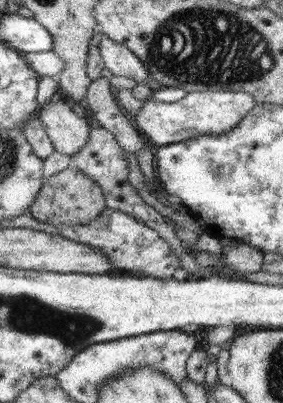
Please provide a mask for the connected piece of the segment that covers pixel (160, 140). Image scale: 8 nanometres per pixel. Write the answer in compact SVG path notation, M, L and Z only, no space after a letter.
M227 90L188 92L182 100L173 103L153 102L151 99L142 103L138 115L132 116L133 124L154 149L168 149L174 143L206 134L226 134L256 106L251 94Z

